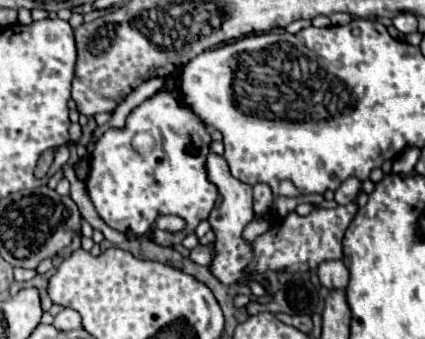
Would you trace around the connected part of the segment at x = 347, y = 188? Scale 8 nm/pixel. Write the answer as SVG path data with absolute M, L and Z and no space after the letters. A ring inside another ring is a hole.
M349 177L349 179L343 181L343 185L339 185L339 189L335 191L335 201L337 201L339 205L347 205L347 203L351 203L351 201L357 199L359 191L361 191L361 181L359 181L357 177Z

